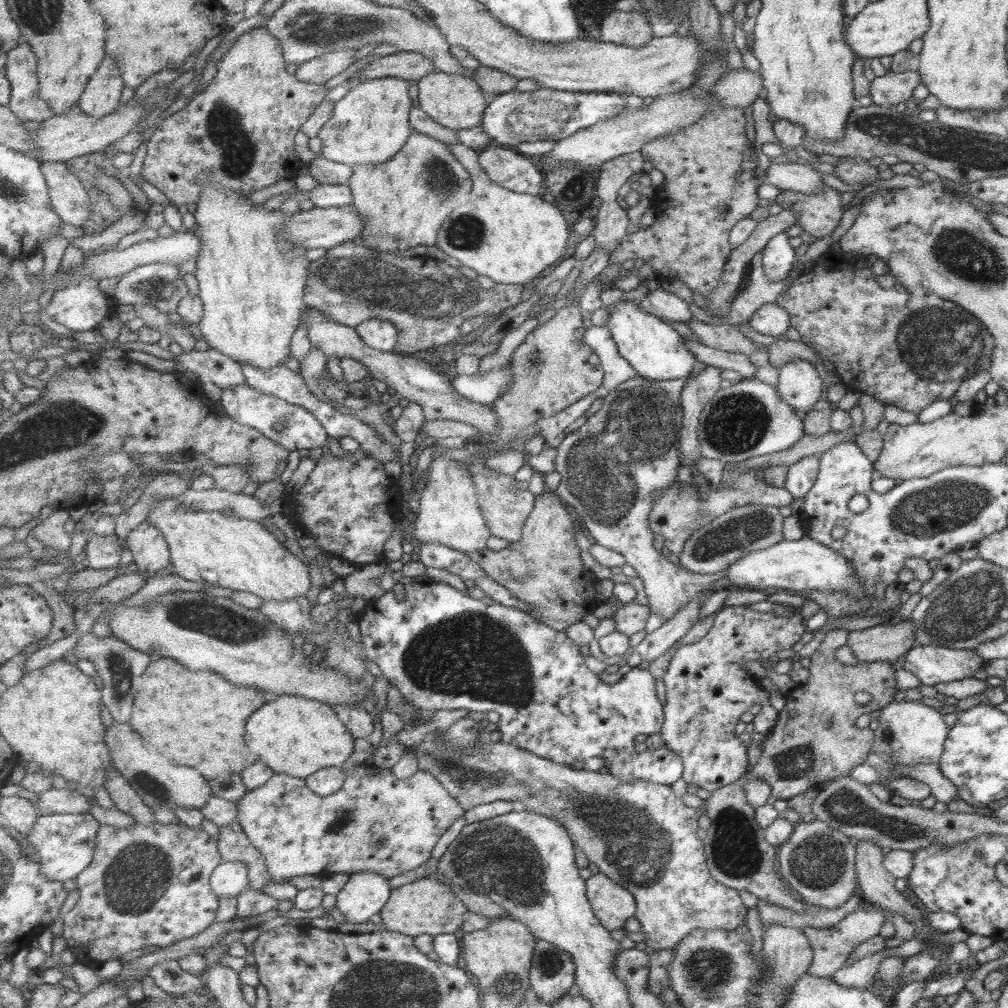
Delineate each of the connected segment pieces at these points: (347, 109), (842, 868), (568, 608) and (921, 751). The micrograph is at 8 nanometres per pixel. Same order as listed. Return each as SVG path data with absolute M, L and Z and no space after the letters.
M384 77L381 79L360 82L349 93L337 102L334 116L326 123L320 133L323 143L322 156L330 160L344 163L355 168L359 164L377 165L392 160L404 147L408 140L416 132L412 126L411 112L414 108L412 96L410 96L410 84L400 77Z
M820 820L814 822L798 822L795 830L777 849L776 862L778 872L784 881L788 881L792 888L798 891L803 901L812 908L837 909L840 908L851 896L858 891L857 872L855 867L857 849L840 830L830 828Z
M546 489L542 495L537 496L534 512L524 526L524 534L520 542L512 542L508 547L499 551L486 548L484 551L472 554L472 558L476 559L493 579L514 591L520 600L530 603L533 606L530 614L556 630L565 631L572 624L582 622L586 614L596 612L602 604L598 597L599 589L596 587L600 579L594 575L594 572L588 572L584 568L582 548L576 540L576 530L574 530L577 526L577 522L572 522L564 500L555 491Z
M892 700L881 709L878 716L878 728L873 732L874 741L866 763L880 773L882 786L885 787L890 779L904 777L900 773L900 768L904 766L939 762L950 732L940 712L920 701Z

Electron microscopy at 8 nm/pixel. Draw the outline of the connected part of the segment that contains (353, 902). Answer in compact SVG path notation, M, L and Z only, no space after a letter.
M362 871L351 876L339 894L336 906L347 922L368 922L374 914L381 914L393 893L391 879L376 871Z

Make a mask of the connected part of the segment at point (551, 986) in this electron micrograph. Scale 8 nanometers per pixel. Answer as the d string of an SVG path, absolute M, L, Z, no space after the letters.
M539 939L534 970L530 978L532 990L551 1005L576 990L577 966L572 954L553 942Z

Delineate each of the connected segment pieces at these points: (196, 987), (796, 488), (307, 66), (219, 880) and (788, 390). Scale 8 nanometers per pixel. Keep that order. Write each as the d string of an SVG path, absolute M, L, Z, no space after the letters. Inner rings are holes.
M168 960L156 964L148 971L155 984L169 994L203 992L208 989L207 978L184 970L179 960Z
M805 456L789 466L784 489L795 498L803 498L812 489L819 473L819 456Z
M355 49L324 53L300 65L296 75L302 82L325 84L334 76L346 72L354 64L356 54Z
M225 861L212 875L211 885L223 897L239 897L251 886L251 869L240 861Z
M804 359L784 363L779 369L777 391L781 399L801 414L807 413L818 399L825 397L826 386L814 368Z

